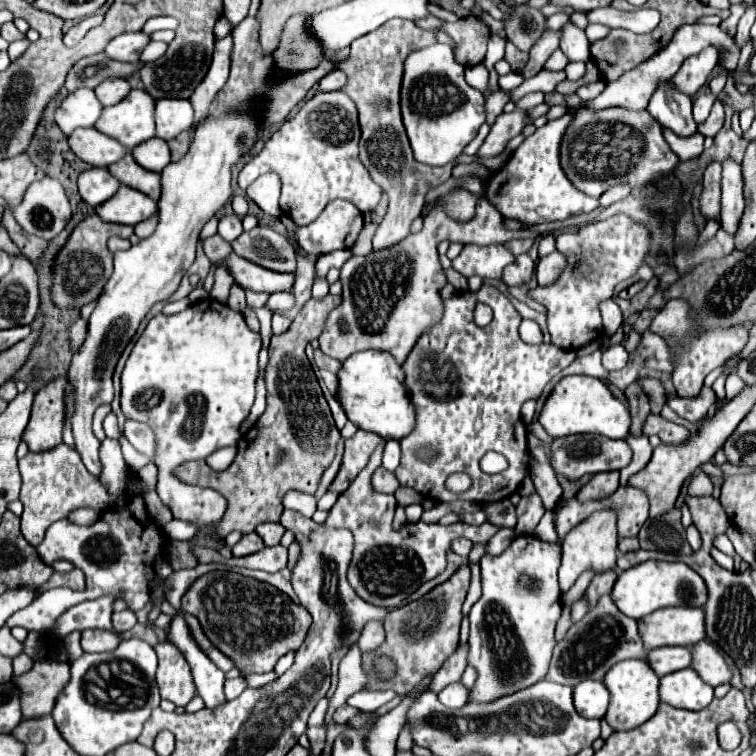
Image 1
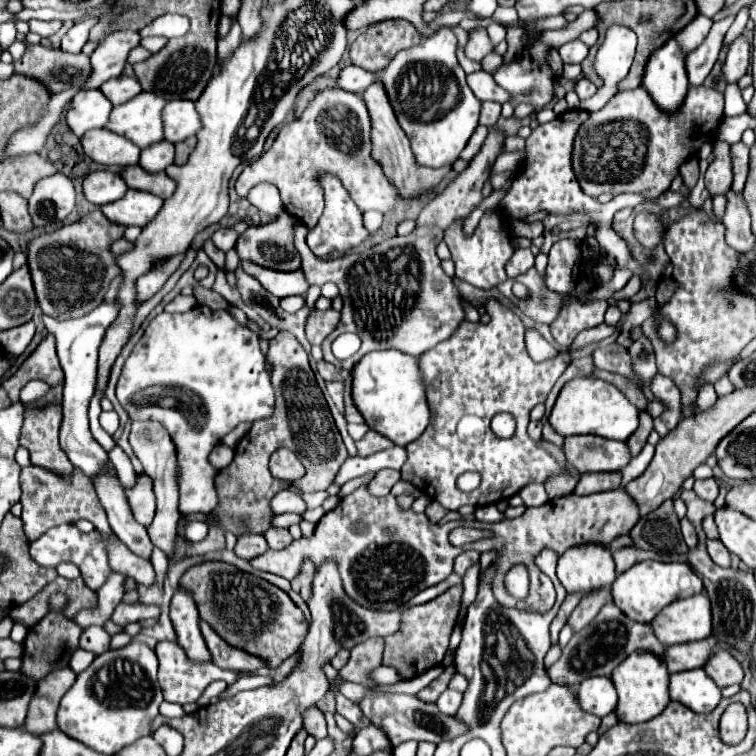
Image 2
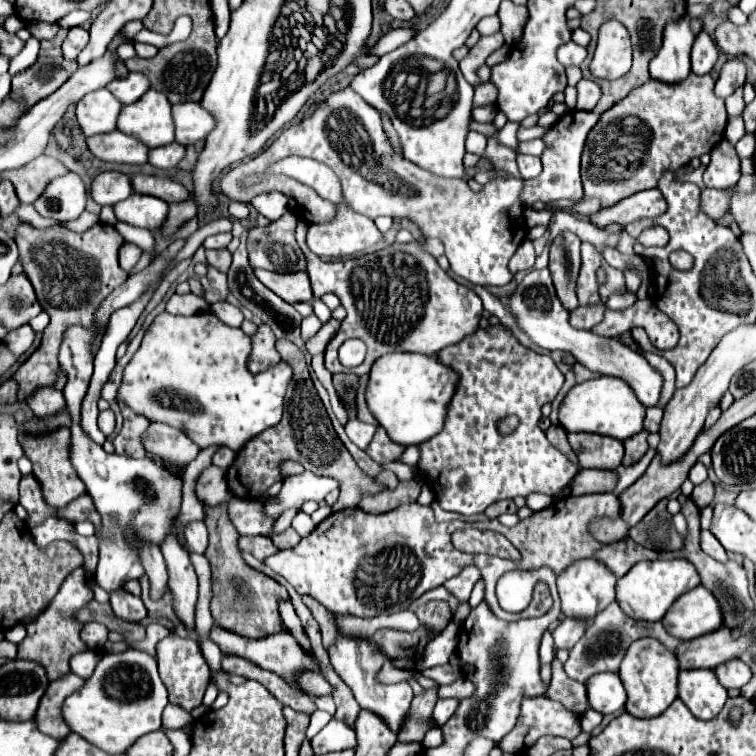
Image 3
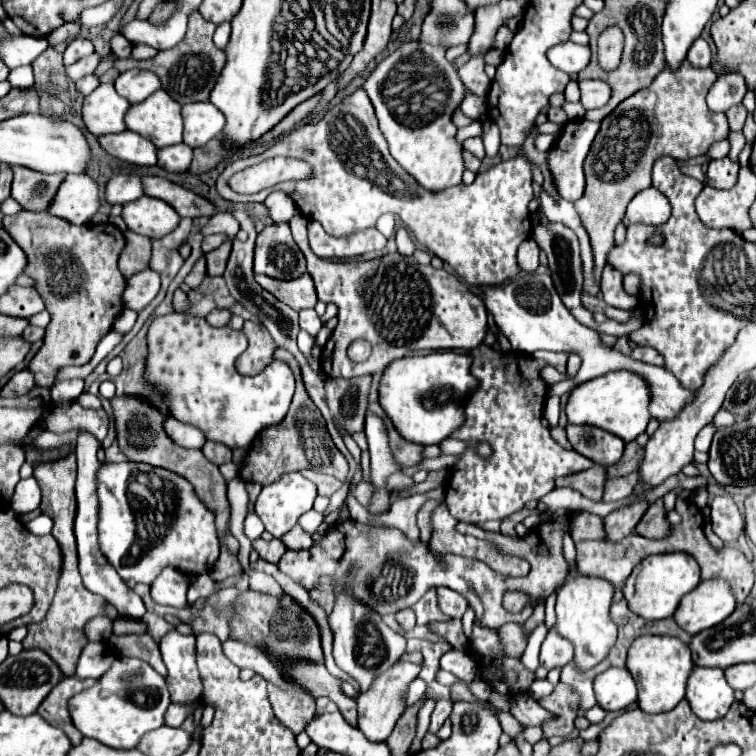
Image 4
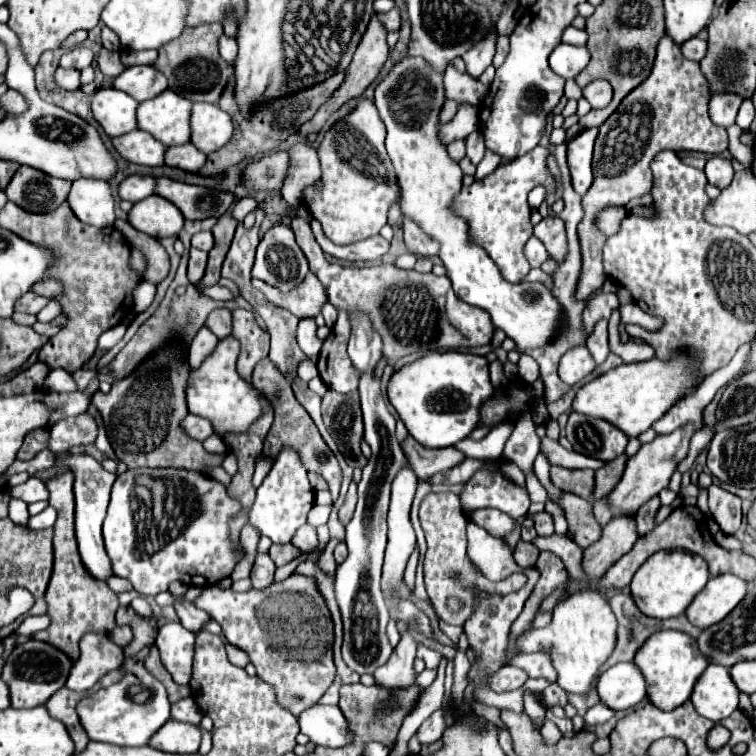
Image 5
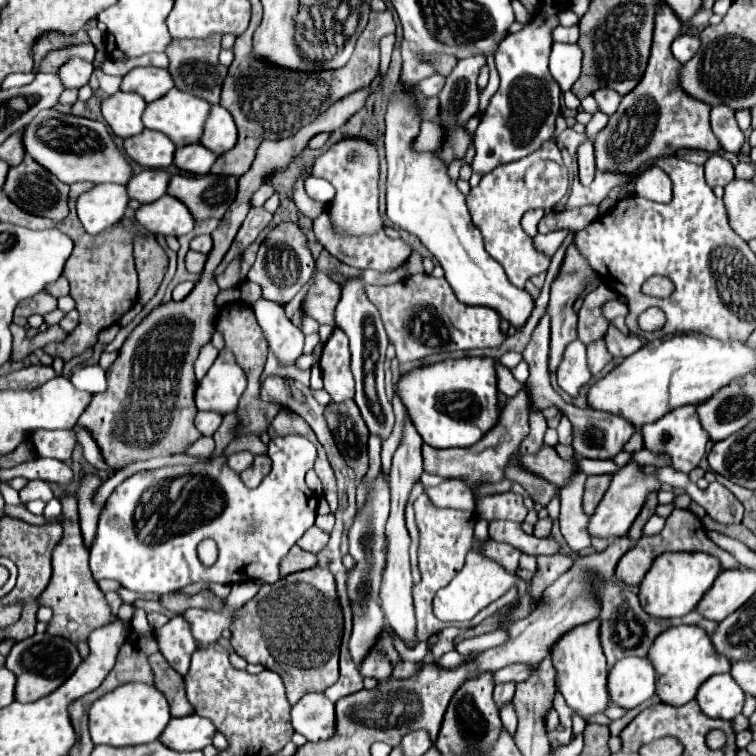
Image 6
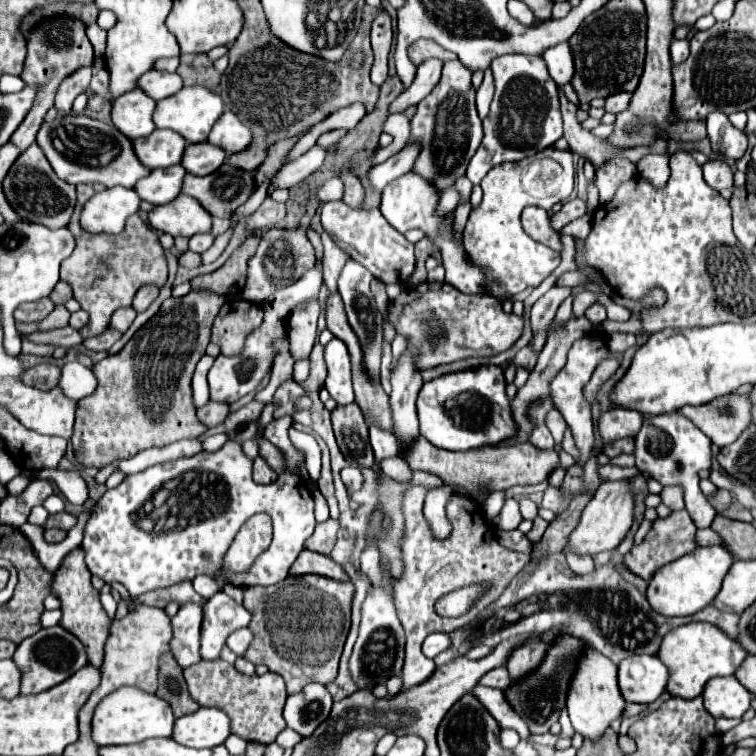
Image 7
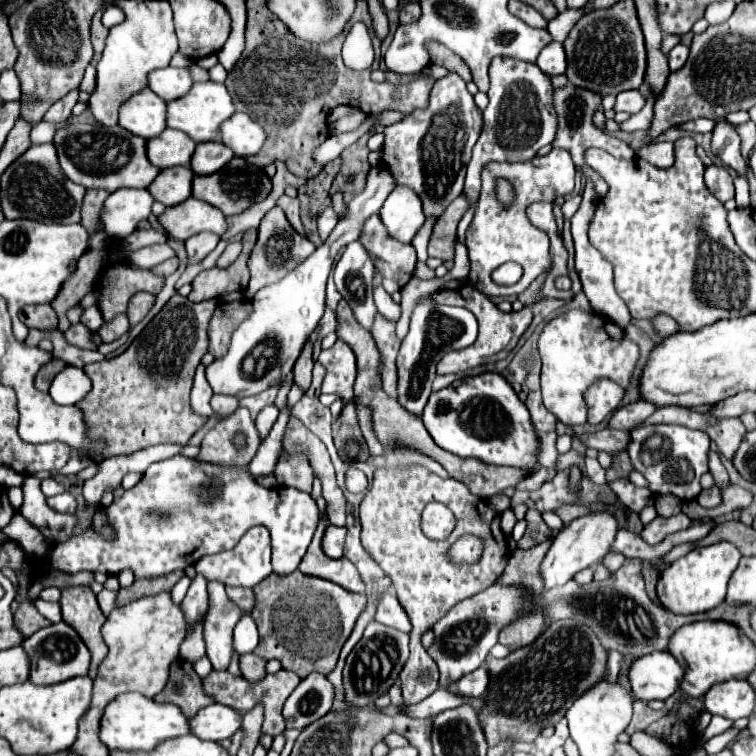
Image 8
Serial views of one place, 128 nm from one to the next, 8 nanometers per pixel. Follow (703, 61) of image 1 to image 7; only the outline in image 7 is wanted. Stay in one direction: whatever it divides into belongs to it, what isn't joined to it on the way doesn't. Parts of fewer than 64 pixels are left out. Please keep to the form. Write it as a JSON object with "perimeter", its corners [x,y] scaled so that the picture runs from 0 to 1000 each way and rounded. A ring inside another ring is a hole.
{"perimeter":[[[892,53],[889,61],[886,61],[886,74],[889,74],[889,82],[892,85],[902,85],[913,71],[913,61],[910,61],[910,53]]]}

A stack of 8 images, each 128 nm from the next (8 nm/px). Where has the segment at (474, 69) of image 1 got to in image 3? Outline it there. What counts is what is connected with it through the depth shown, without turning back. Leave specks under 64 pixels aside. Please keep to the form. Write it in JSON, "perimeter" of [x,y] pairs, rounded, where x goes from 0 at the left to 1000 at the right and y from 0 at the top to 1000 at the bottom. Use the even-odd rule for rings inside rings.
{"perimeter":[[[648,108],[627,116],[627,143],[653,138],[656,135],[656,116],[651,116]]]}

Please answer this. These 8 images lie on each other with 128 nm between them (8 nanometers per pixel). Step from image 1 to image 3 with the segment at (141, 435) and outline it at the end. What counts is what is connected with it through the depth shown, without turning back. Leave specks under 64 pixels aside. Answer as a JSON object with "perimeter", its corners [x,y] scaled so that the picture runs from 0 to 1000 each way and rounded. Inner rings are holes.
{"perimeter":[[[201,558],[198,566],[190,571],[188,587],[209,608],[230,616],[246,616],[265,598],[265,593],[254,582],[249,582],[241,569],[209,558]],[[222,714],[222,720],[217,720],[214,725],[214,733],[222,746],[222,762],[225,762],[222,775],[225,775],[225,783],[230,786],[233,815],[246,828],[254,828],[257,802],[262,791],[262,767],[259,767],[259,757],[251,743],[251,735],[233,720],[233,714]]]}

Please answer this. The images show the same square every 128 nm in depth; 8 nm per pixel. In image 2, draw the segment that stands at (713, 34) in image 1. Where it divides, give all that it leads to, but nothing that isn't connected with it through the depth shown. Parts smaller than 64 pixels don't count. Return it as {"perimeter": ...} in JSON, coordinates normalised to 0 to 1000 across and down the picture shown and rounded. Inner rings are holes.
{"perimeter":[[[923,19],[907,37],[902,37],[902,40],[894,45],[894,50],[899,53],[899,58],[902,58],[902,63],[905,63],[907,71],[915,69],[918,63],[923,63],[923,58],[929,58],[929,53],[934,50],[939,34],[942,34],[942,26]],[[820,32],[802,40],[802,50],[791,63],[786,93],[796,103],[799,114],[778,132],[767,138],[775,148],[791,148],[815,124],[815,111],[831,98],[841,66],[841,45]]]}

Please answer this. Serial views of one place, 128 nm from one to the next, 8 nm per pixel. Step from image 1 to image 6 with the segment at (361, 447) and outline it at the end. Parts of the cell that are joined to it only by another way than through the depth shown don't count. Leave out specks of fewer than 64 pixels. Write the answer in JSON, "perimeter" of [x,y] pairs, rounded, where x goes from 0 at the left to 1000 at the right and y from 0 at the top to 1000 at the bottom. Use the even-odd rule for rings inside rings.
{"perimeter":[[[693,511],[680,526],[669,529],[656,566],[651,566],[651,571],[646,571],[624,593],[574,595],[571,590],[561,587],[561,598],[558,598],[561,622],[569,627],[579,627],[585,632],[614,632],[619,643],[638,640],[638,638],[648,638],[648,640],[661,638],[667,632],[667,619],[672,616],[675,603],[688,593],[690,582],[701,574],[701,545],[706,545],[706,540],[704,540],[698,511]]]}

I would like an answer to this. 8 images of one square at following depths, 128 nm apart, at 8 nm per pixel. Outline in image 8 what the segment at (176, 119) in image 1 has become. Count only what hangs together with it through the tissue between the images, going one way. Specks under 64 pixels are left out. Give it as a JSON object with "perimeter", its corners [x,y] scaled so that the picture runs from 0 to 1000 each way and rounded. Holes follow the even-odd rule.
{"perimeter":[[[315,148],[307,159],[294,164],[294,188],[310,198],[312,206],[336,206],[352,188],[352,175],[328,151]]]}

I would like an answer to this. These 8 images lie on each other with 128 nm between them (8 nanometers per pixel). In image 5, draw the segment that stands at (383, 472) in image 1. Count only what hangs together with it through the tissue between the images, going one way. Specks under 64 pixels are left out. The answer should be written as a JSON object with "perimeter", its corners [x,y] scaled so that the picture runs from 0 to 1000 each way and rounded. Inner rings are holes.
{"perimeter":[[[349,474],[339,487],[336,487],[336,497],[333,497],[333,508],[348,519],[354,526],[362,530],[362,561],[349,582],[349,598],[357,601],[360,606],[365,603],[365,598],[370,598],[370,593],[376,587],[386,587],[389,593],[397,593],[397,601],[402,603],[402,616],[410,624],[423,627],[434,643],[437,643],[437,653],[439,661],[447,659],[450,651],[450,638],[452,638],[452,624],[447,616],[444,603],[437,598],[437,593],[429,587],[421,566],[415,563],[413,553],[407,550],[407,545],[402,545],[402,540],[397,540],[397,534],[392,532],[392,526],[386,524],[386,513],[384,508],[376,503],[376,497],[362,487],[362,481],[357,481],[354,474]]]}

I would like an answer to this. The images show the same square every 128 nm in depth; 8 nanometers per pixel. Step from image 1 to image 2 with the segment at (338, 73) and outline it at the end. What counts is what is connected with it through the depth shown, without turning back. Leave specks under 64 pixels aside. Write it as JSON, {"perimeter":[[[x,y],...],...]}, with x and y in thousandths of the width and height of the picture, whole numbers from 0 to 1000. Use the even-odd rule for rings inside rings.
{"perimeter":[[[587,34],[556,58],[529,66],[503,95],[458,87],[447,101],[447,114],[460,122],[481,122],[497,108],[513,122],[513,132],[545,190],[550,214],[566,222],[598,220],[630,172],[635,151],[635,132],[622,122],[616,98],[603,77],[603,45],[598,37]]]}

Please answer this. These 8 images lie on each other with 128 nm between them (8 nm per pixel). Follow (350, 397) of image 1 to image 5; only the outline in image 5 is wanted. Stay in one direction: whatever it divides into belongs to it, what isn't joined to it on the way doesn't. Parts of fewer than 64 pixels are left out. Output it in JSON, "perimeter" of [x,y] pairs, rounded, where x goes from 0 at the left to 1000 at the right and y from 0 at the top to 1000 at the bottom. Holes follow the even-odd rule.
{"perimeter":[[[569,466],[521,492],[513,508],[513,526],[542,577],[566,593],[590,593],[619,579],[632,566],[635,542],[651,521],[646,476],[616,466]]]}

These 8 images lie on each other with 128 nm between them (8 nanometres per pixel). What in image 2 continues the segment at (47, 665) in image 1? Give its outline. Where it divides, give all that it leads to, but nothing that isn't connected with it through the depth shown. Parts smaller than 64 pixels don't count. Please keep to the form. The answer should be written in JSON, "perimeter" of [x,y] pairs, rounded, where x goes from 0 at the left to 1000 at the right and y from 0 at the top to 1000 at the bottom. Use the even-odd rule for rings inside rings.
{"perimeter":[[[77,884],[74,889],[69,889],[69,894],[61,894],[50,902],[48,921],[42,923],[42,931],[37,937],[37,952],[32,955],[37,968],[53,974],[77,963],[74,939],[98,899],[101,892],[93,884]]]}

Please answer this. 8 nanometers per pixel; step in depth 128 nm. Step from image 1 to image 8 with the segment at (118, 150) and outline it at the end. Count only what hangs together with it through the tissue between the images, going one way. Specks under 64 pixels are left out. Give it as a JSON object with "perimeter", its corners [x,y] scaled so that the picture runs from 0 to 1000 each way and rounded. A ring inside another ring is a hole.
{"perimeter":[[[220,169],[212,180],[196,185],[196,209],[209,222],[228,220],[251,220],[254,201],[259,198],[259,188],[243,175]]]}

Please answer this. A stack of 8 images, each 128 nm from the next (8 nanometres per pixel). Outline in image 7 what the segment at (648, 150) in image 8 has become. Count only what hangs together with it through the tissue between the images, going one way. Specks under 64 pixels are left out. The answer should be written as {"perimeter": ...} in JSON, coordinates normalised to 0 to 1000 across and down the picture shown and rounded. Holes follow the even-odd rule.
{"perimeter":[[[854,204],[844,214],[844,230],[862,238],[862,243],[868,246],[878,246],[886,233],[884,212],[886,212],[884,204]]]}

